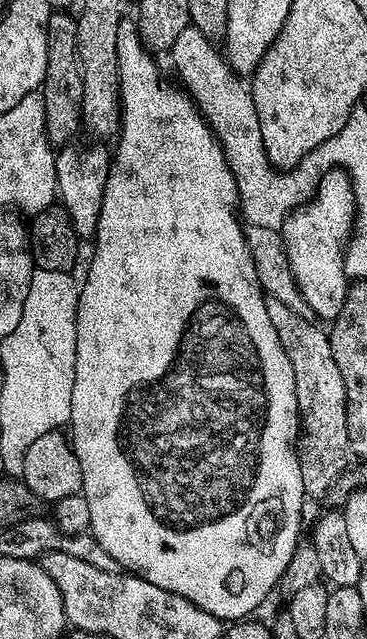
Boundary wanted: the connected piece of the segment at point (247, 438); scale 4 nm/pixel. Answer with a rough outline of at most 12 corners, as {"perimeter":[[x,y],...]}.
{"perimeter":[[121,16],[70,442],[121,570],[283,579],[300,412],[234,175]]}

